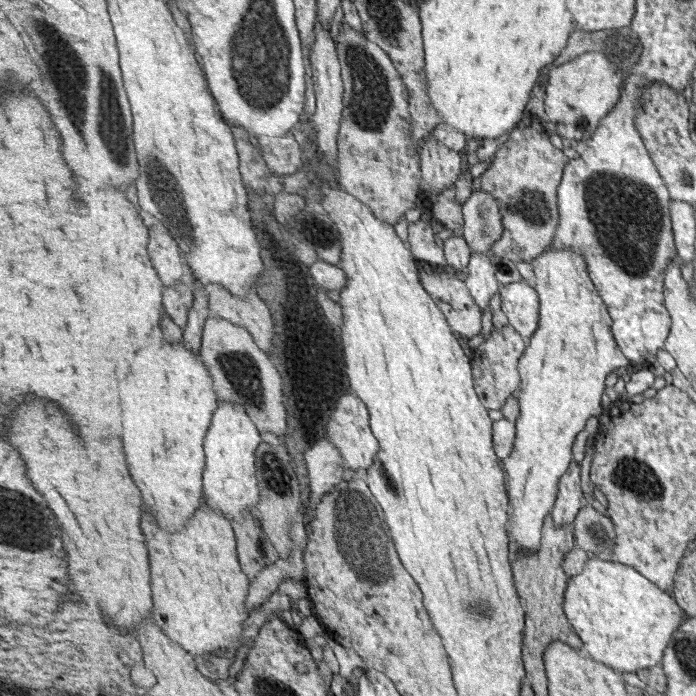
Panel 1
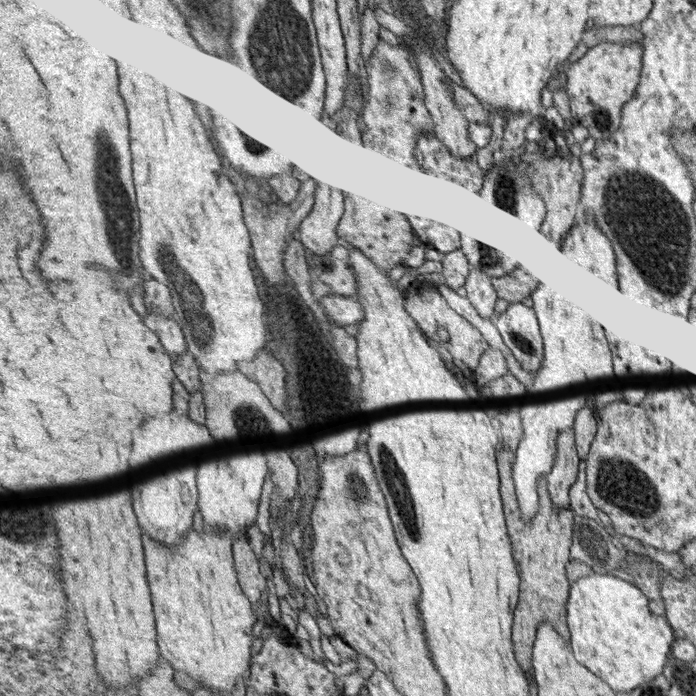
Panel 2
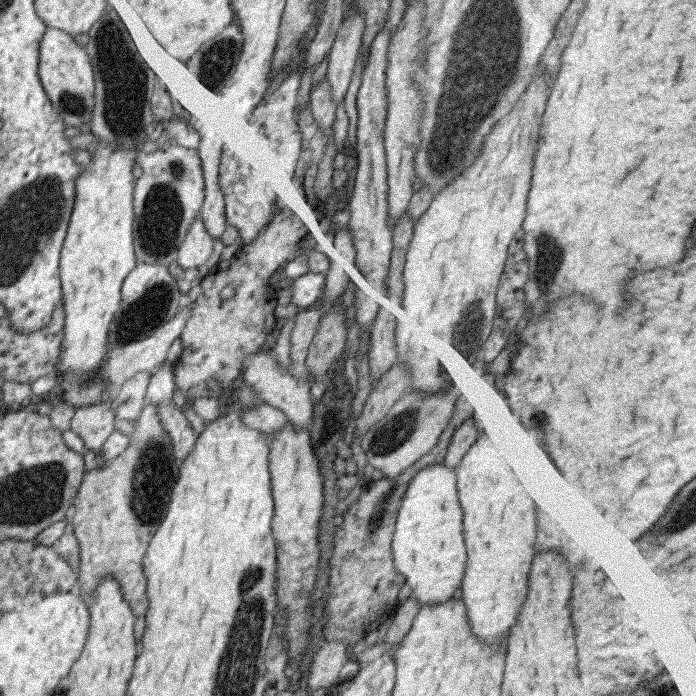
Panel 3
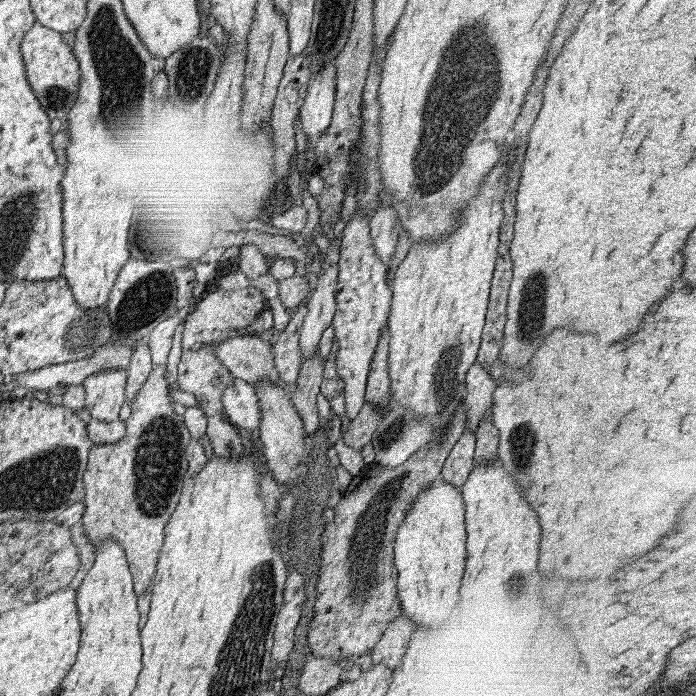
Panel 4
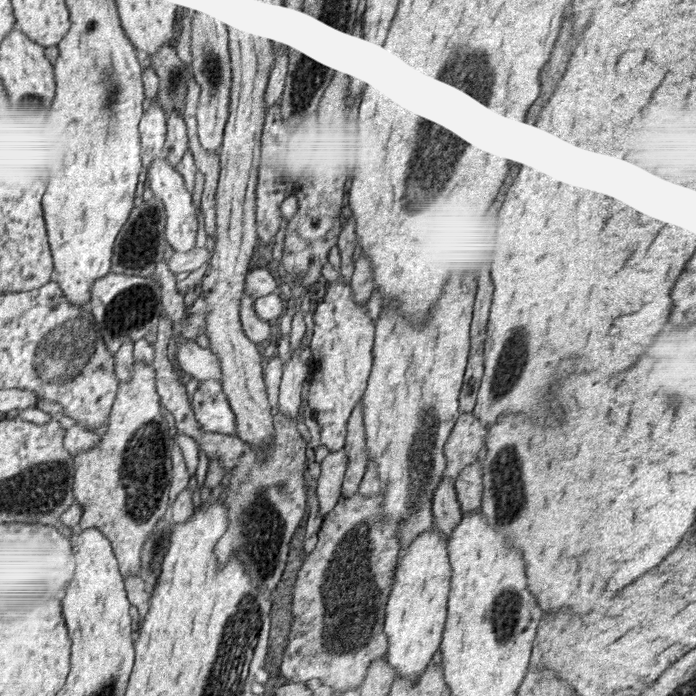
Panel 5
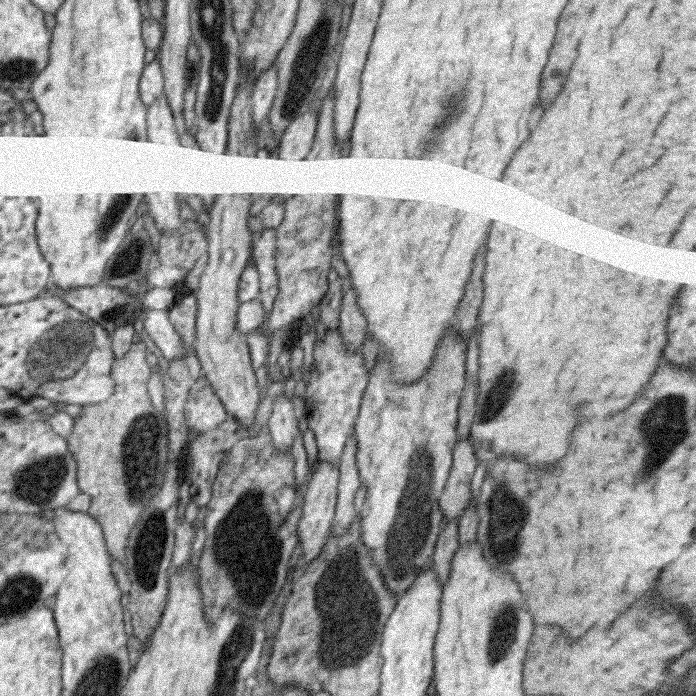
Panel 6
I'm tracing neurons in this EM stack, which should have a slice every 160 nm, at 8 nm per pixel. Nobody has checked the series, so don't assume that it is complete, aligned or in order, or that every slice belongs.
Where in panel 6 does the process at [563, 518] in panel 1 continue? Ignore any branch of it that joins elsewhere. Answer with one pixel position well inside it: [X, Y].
[39, 349]

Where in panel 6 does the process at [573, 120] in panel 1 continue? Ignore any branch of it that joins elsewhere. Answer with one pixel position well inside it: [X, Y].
[17, 39]

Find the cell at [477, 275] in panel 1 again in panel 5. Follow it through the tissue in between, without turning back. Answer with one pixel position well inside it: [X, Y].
[180, 227]

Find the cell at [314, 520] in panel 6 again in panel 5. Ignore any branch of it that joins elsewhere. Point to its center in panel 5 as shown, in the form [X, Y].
[327, 493]

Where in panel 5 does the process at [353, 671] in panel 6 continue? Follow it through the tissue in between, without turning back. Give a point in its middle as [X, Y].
[337, 603]

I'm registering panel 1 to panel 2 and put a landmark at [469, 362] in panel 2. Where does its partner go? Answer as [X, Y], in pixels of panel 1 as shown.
[473, 334]

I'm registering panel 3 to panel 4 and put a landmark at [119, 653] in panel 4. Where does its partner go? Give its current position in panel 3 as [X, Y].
[111, 660]

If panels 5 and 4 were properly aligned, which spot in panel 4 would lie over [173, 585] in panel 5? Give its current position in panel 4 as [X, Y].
[178, 574]

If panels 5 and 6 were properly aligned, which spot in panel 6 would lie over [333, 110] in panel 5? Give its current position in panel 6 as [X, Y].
[343, 76]

